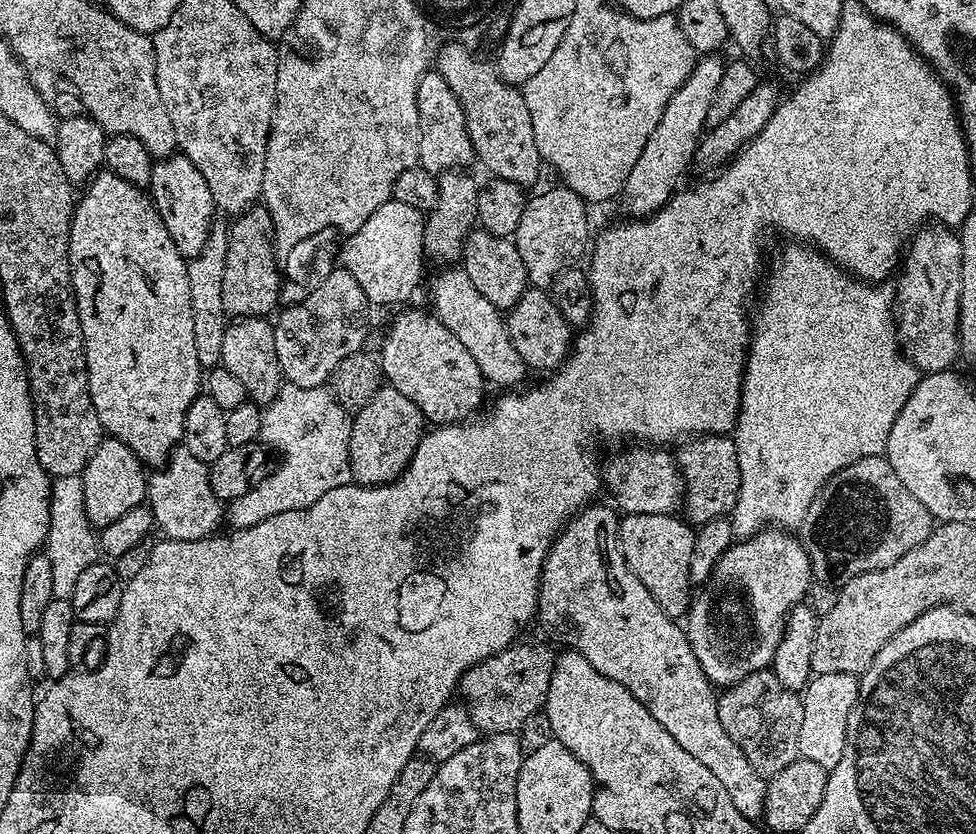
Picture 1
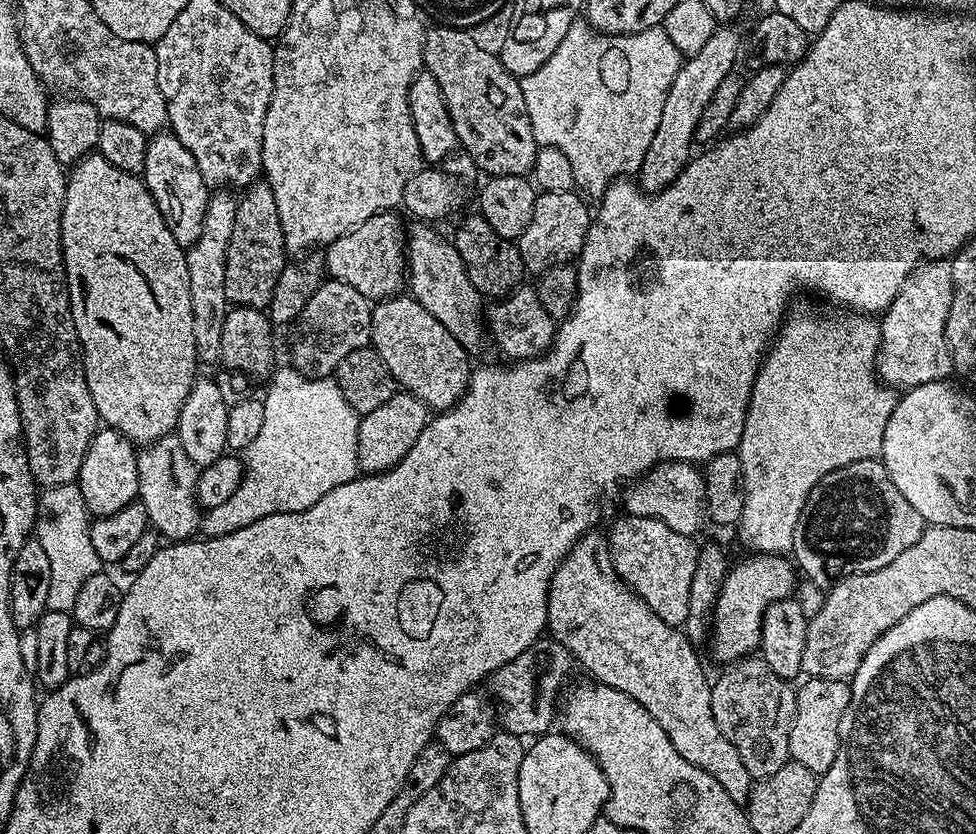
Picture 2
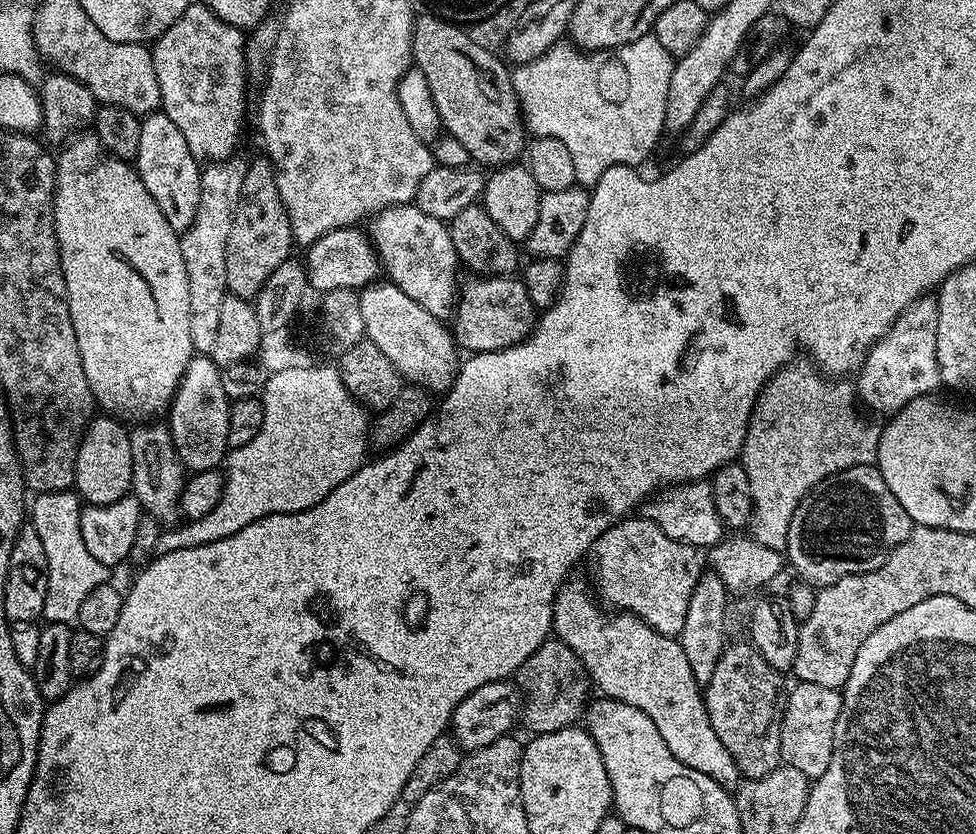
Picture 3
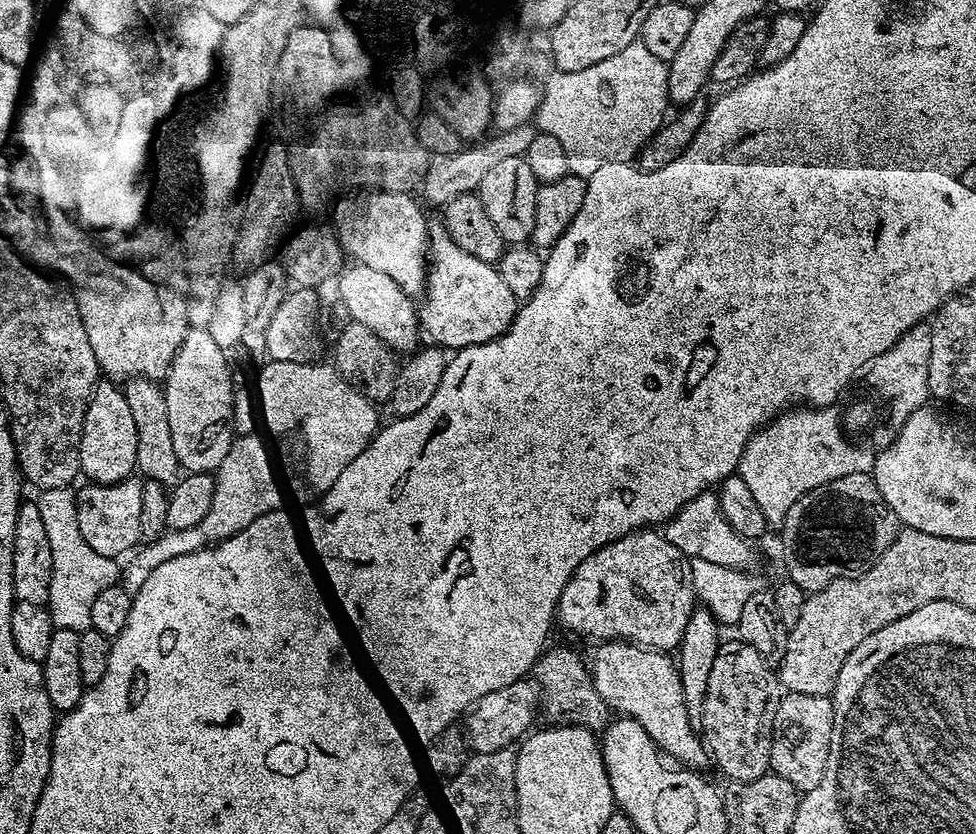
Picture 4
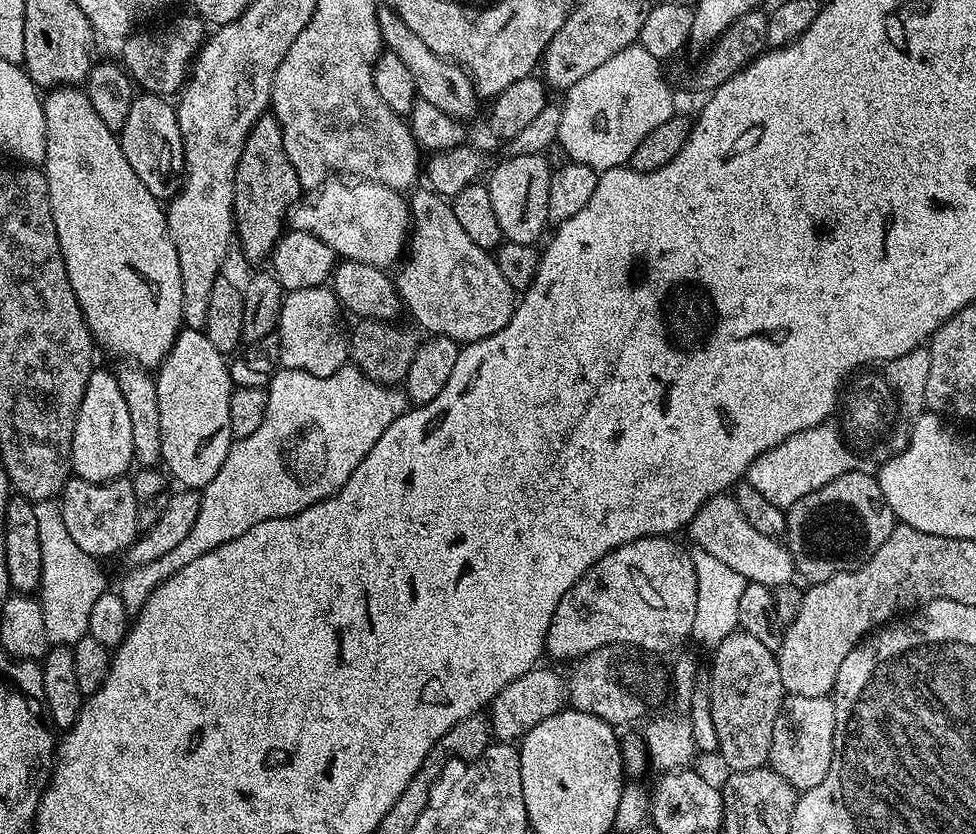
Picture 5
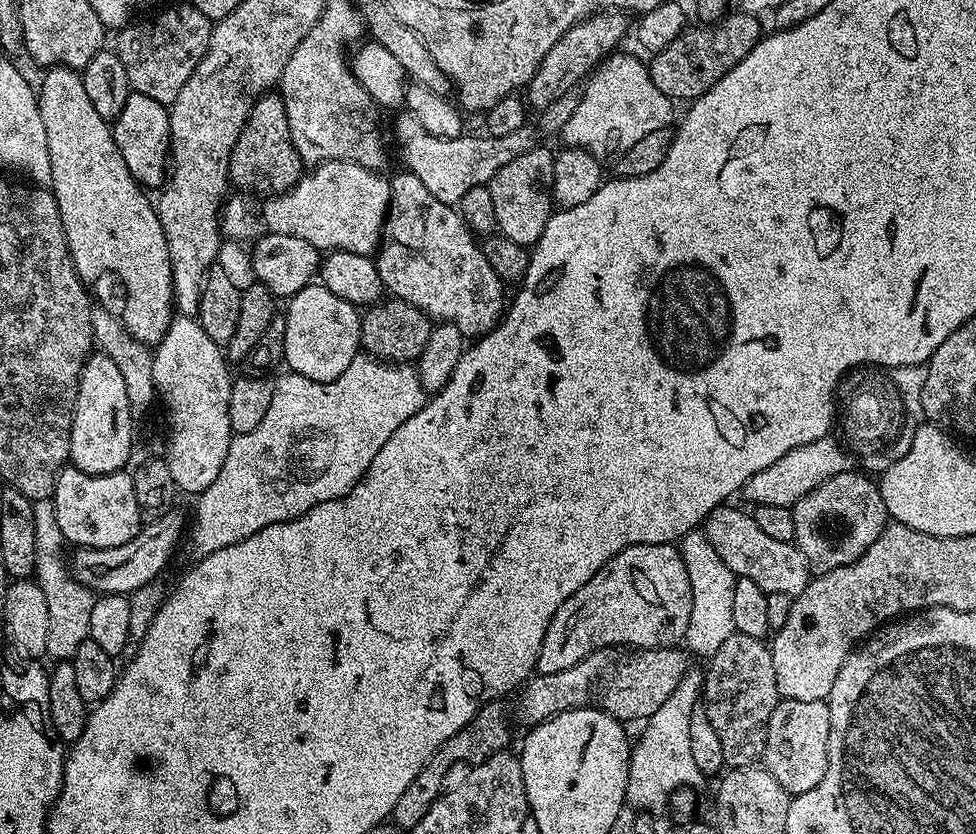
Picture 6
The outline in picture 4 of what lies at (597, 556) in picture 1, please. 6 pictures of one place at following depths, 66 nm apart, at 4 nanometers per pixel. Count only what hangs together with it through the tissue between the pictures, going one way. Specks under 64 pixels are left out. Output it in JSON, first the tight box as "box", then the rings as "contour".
{"box":[590,639,710,766],"contour":[[[621,639],[600,642],[595,647],[596,657],[590,660],[592,680],[611,709],[642,722],[661,752],[667,752],[673,760],[685,766],[700,766],[696,764],[710,760],[697,725],[692,725],[677,661],[671,660],[667,651]]]}

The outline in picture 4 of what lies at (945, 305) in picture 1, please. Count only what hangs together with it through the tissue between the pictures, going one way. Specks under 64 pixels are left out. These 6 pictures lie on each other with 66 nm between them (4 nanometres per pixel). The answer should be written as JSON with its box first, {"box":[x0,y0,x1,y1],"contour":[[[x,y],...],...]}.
{"box":[869,323,931,427],"contour":[[[927,323],[915,324],[894,346],[890,346],[888,352],[877,356],[872,373],[869,374],[871,384],[875,384],[881,395],[892,404],[890,409],[889,427],[896,424],[904,424],[914,410],[925,407],[929,403],[928,379],[930,378],[930,338],[931,327]]]}

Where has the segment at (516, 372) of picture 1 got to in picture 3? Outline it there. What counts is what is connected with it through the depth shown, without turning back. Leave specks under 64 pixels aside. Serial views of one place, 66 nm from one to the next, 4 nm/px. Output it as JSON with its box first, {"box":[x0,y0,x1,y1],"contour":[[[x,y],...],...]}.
{"box":[370,203,461,321],"contour":[[[415,203],[395,204],[389,208],[384,208],[377,212],[371,221],[370,235],[372,244],[380,256],[380,262],[387,279],[402,290],[402,294],[407,294],[409,298],[414,298],[422,310],[430,310],[437,318],[447,321],[453,315],[458,299],[458,283],[456,284],[456,268],[461,267],[460,260],[456,257],[454,242],[448,233],[448,225],[443,220],[424,214],[416,207]]]}

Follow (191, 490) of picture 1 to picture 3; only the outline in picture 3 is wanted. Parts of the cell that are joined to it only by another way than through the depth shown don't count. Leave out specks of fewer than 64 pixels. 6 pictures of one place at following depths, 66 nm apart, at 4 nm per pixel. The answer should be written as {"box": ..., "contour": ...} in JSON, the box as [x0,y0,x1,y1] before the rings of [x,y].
{"box":[129,422,186,522],"contour":[[[144,422],[141,428],[129,431],[130,454],[132,455],[131,491],[140,499],[140,507],[147,515],[161,522],[177,519],[180,510],[180,495],[184,489],[186,469],[172,441],[169,425]]]}

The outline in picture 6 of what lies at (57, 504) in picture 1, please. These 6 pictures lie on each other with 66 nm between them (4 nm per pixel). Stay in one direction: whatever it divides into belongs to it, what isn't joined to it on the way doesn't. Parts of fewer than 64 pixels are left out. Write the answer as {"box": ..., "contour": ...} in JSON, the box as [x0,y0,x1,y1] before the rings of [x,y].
{"box":[34,500,97,661],"contour":[[[51,500],[34,503],[34,546],[36,547],[36,570],[34,579],[46,594],[46,610],[50,613],[50,631],[46,634],[46,653],[53,661],[71,660],[74,650],[88,639],[90,610],[94,610],[97,593],[82,586],[72,577],[72,569],[66,563],[66,541],[58,530],[58,518]]]}

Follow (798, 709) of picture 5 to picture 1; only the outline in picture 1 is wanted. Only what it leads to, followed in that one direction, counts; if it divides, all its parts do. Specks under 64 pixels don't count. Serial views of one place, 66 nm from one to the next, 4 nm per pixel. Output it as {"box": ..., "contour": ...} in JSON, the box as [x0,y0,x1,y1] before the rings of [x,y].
{"box":[798,672,860,770],"contour":[[[851,672],[813,675],[802,693],[802,727],[798,730],[800,756],[830,770],[846,750],[850,714],[860,700],[860,681]]]}

